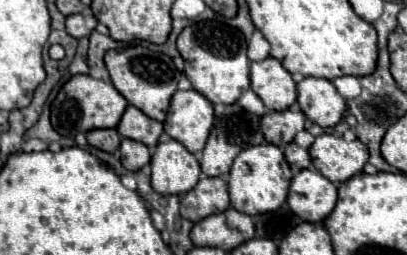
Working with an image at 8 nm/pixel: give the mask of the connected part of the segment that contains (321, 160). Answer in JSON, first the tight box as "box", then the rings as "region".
{"box":[309,134,369,184],"region":[[[321,134],[309,148],[313,166],[333,184],[359,174],[369,160],[367,146],[359,140],[347,142],[335,134]]]}

